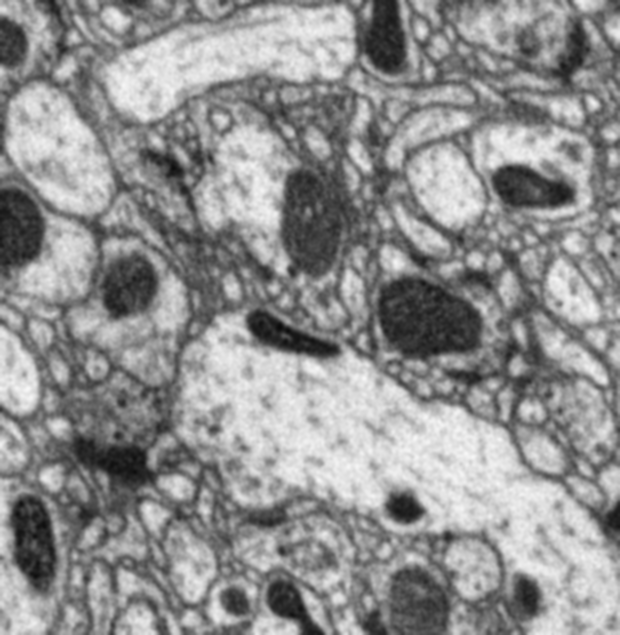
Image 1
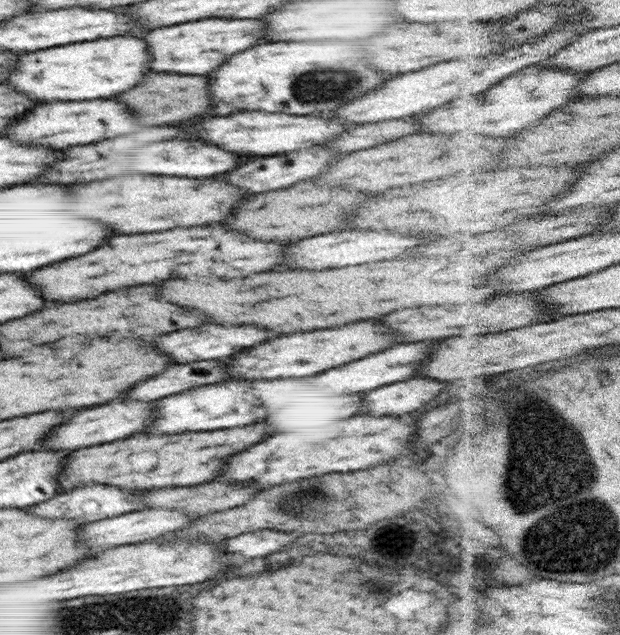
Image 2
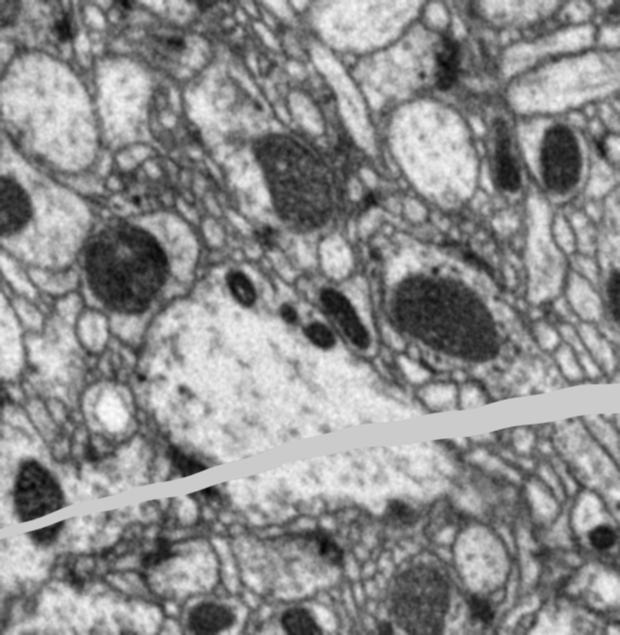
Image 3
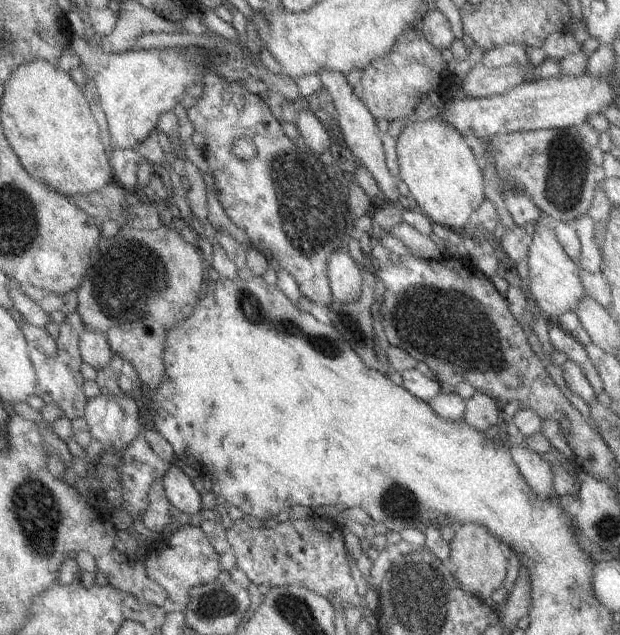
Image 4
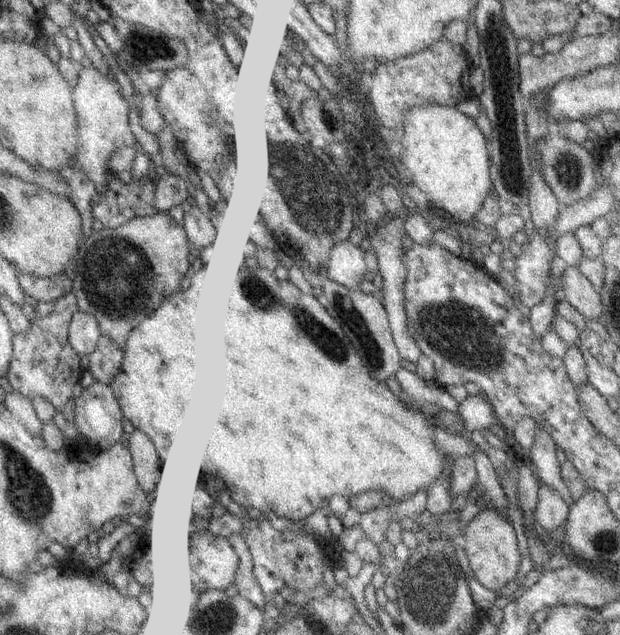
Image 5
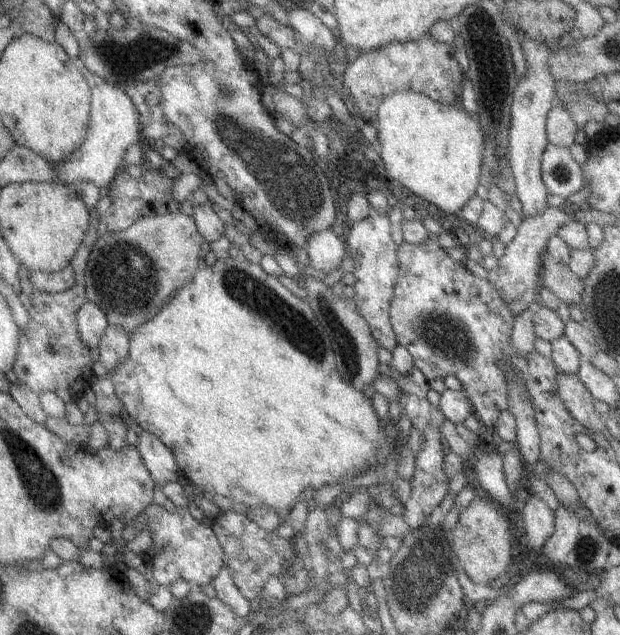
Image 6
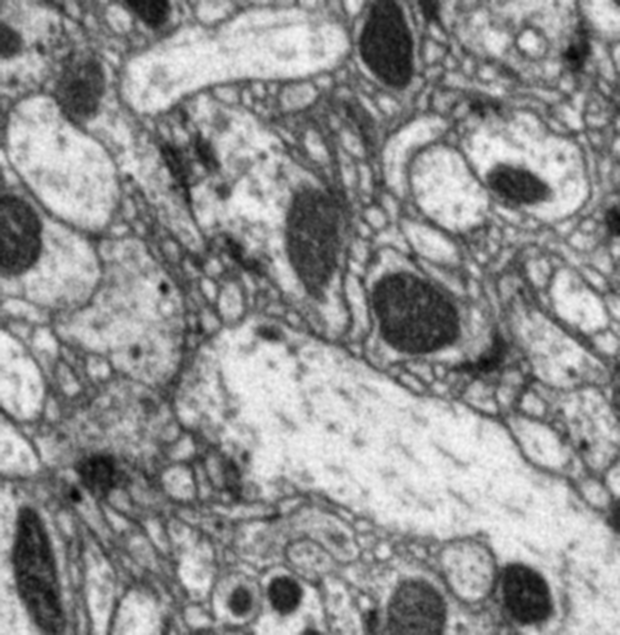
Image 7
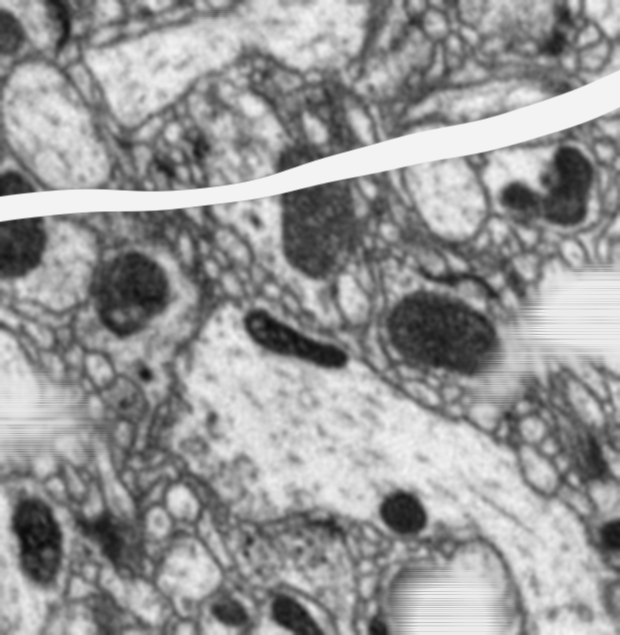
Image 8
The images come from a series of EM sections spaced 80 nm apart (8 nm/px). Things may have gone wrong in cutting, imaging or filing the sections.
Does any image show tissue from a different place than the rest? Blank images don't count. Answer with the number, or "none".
2

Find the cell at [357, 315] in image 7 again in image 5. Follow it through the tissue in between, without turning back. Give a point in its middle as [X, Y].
[345, 265]

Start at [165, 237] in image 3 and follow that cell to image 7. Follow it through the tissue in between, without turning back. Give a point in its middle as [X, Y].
[136, 320]

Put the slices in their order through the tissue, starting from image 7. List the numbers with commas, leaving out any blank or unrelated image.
7, 1, 8, 4, 3, 5, 6

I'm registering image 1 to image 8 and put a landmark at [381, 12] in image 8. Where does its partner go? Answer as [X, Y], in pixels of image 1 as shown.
[384, 24]

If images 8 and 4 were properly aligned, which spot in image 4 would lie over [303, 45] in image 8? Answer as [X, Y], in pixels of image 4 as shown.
[305, 56]

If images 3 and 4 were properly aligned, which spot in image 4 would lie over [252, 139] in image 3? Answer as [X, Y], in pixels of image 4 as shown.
[254, 148]

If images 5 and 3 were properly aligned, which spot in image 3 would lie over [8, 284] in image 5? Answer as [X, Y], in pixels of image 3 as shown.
[13, 270]

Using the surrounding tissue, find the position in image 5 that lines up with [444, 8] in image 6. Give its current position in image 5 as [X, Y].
[459, 10]

